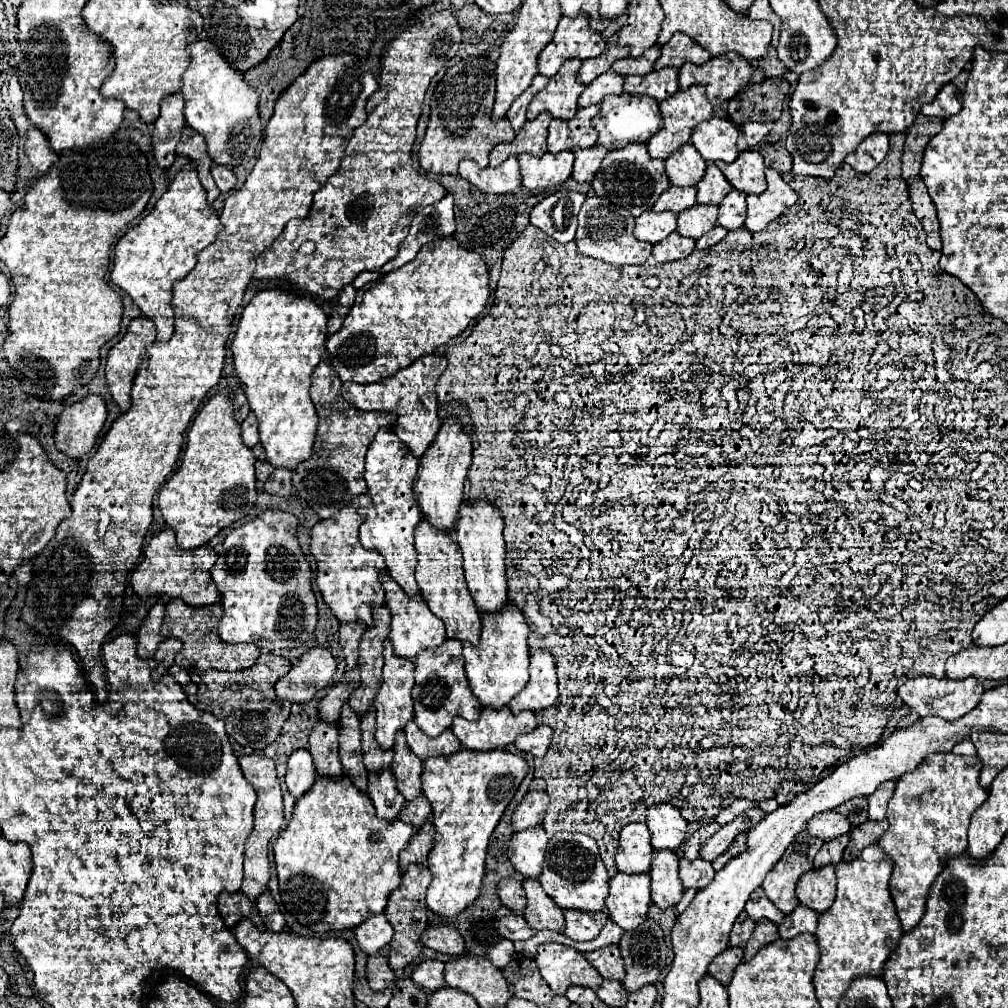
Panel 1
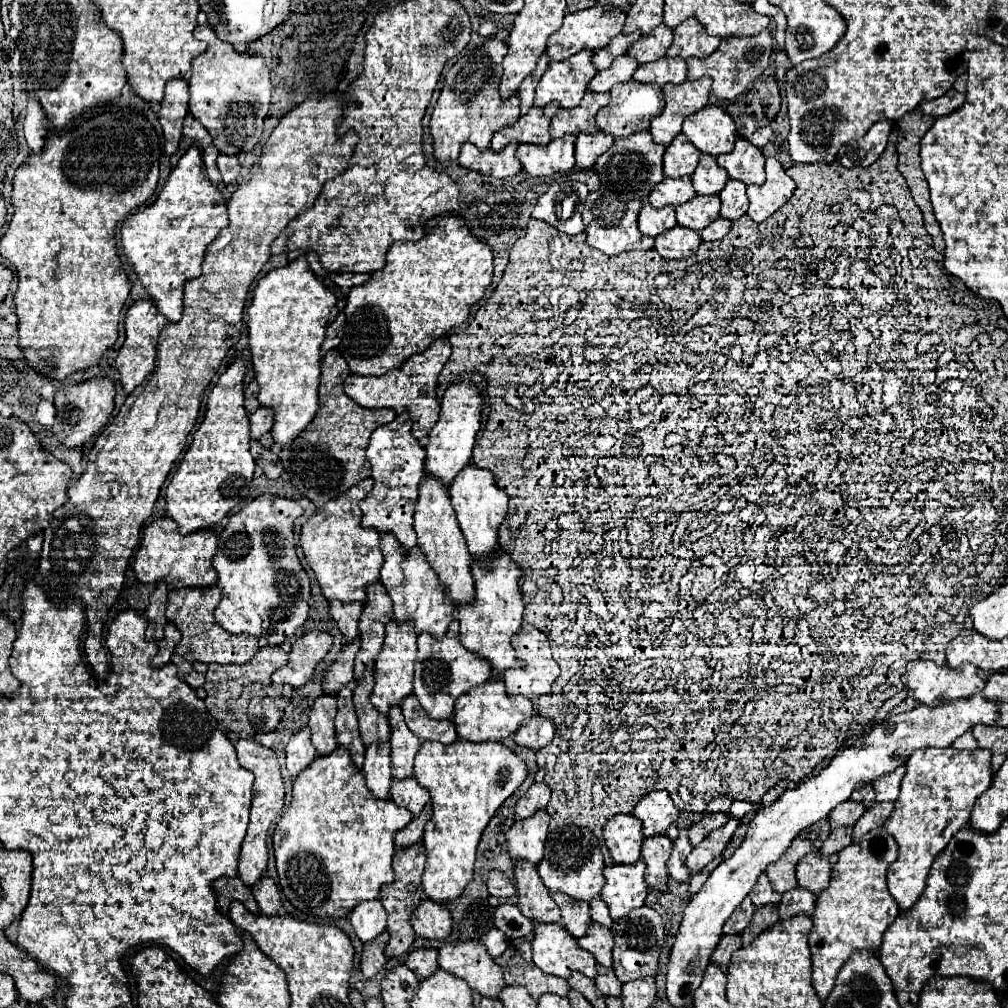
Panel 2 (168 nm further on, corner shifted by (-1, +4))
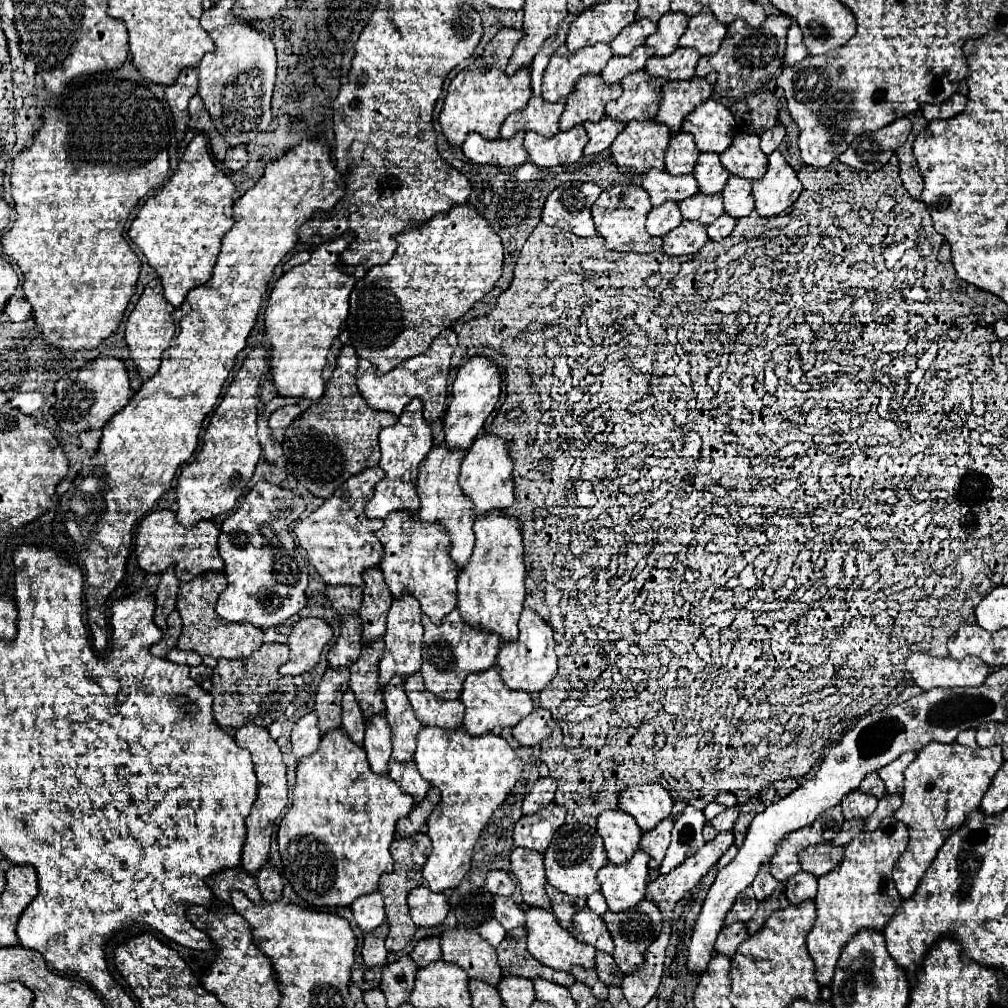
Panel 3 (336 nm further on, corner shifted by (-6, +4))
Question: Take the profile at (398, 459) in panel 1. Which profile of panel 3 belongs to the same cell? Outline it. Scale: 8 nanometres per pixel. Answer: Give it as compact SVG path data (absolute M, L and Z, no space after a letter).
M414 398L398 418L398 422L380 432L380 468L386 472L384 480L380 480L374 488L372 500L366 504L368 518L386 518L394 510L418 510L418 494L416 494L416 474L422 458L432 448L432 430L430 424L422 416L422 402Z

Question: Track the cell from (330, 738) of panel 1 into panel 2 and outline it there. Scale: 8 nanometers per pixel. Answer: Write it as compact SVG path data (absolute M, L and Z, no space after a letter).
M323 694L315 700L313 710L309 714L309 728L313 746L321 756L331 754L337 748L335 740L335 696Z

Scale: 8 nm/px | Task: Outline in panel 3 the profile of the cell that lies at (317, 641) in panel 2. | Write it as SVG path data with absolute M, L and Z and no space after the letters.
M300 618L288 634L290 658L280 666L282 674L304 674L316 666L324 646L332 640L332 628L320 618Z

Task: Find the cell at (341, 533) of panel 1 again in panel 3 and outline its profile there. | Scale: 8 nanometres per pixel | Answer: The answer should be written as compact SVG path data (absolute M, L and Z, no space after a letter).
M380 466L362 470L350 476L330 498L324 500L320 508L316 508L310 516L302 518L294 526L294 534L300 546L308 552L308 562L318 570L322 580L328 586L364 586L362 570L378 566L382 560L382 544L378 542L374 530L384 526L382 520L370 520L364 512L366 502L372 498L374 486L384 478L384 470Z

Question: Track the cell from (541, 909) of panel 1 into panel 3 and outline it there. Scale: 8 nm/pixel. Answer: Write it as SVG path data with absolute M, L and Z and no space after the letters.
M514 848L510 854L510 870L518 880L524 902L528 906L550 910L550 900L544 892L546 876L544 876L542 854L526 848Z

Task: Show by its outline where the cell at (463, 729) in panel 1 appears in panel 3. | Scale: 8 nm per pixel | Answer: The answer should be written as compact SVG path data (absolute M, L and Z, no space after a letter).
M498 664L488 668L486 672L478 672L478 674L470 674L464 682L464 690L460 694L460 700L466 706L466 714L464 714L464 728L472 734L472 736L480 736L484 732L490 730L498 730L498 728L506 728L506 726L514 726L518 724L526 714L530 714L534 710L534 700L528 692L524 690L510 690L502 676L500 676L500 668Z

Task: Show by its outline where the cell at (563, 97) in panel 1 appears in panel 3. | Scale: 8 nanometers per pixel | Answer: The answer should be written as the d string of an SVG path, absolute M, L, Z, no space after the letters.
M598 42L590 48L582 48L578 52L570 52L566 46L560 46L542 78L542 96L546 96L550 102L556 102L562 96L568 96L570 90L574 90L576 82L584 74L600 74L606 62L612 58L610 44Z

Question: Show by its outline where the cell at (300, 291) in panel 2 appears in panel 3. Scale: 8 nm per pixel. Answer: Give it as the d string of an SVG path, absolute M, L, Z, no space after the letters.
M346 232L330 244L322 244L312 252L306 264L286 272L272 288L264 324L272 344L272 380L280 396L318 402L324 394L322 370L326 366L328 350L334 338L340 336L342 324L348 318L348 298L356 282L354 274L346 274L340 268L340 254L352 240L354 232Z

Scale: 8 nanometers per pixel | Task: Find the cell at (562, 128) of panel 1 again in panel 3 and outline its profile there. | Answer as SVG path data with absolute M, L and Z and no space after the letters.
M600 74L582 76L568 94L566 110L560 118L560 128L570 130L586 120L598 122L604 116L604 106L622 94L620 84L606 84Z

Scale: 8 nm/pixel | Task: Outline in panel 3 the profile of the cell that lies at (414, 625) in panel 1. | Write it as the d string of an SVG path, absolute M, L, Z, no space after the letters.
M398 510L384 518L384 528L376 532L376 538L384 546L380 570L384 572L392 596L398 598L402 590L410 590L418 598L422 612L430 616L432 622L440 622L446 612L456 608L458 566L450 558L450 538L440 522L422 522L418 512Z

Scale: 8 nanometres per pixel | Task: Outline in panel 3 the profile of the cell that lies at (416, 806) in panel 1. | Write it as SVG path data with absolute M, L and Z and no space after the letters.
M390 758L388 774L390 774L390 778L392 778L406 794L410 794L416 802L422 802L422 798L424 798L426 792L430 790L430 782L426 782L426 780L420 776L414 760L396 762L394 758Z

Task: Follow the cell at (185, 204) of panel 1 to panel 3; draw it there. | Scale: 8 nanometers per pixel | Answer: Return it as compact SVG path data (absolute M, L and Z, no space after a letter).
M196 134L188 144L176 172L170 180L152 194L134 218L128 236L144 252L150 266L158 272L164 284L164 298L178 308L186 294L206 284L212 276L220 242L224 234L234 226L232 204L234 204L232 180L214 164L208 152L208 140L204 134Z

